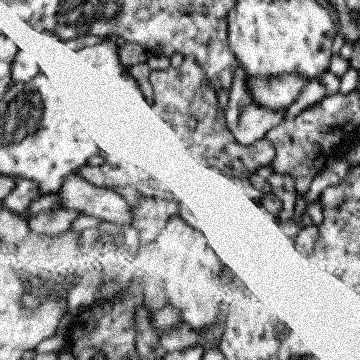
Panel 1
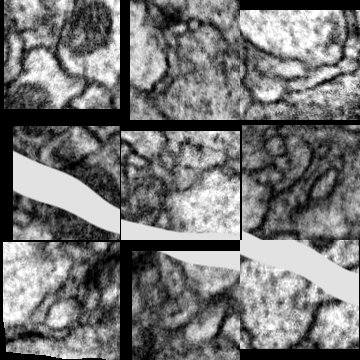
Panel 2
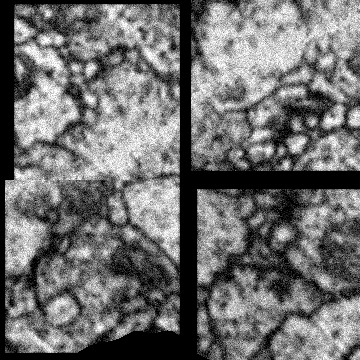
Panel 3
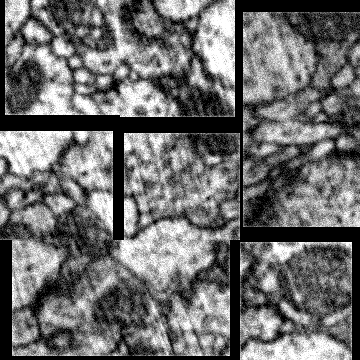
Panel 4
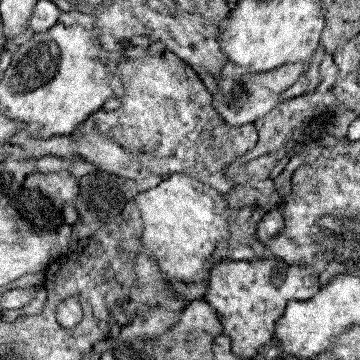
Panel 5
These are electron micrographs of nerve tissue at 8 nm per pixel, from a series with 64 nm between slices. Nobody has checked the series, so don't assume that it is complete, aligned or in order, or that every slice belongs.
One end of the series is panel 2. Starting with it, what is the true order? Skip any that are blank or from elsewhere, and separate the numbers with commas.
2, 1, 5, 3, 4

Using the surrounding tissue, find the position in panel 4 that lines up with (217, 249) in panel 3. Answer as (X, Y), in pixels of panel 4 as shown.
(177, 266)

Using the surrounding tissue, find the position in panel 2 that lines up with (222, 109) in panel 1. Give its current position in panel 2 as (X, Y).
(240, 71)

